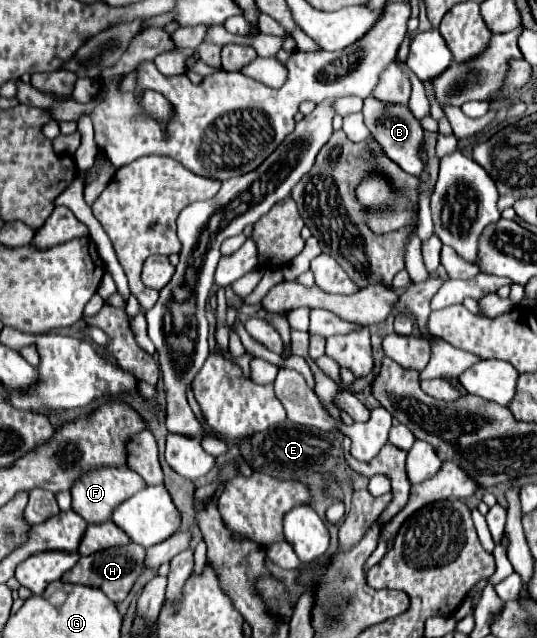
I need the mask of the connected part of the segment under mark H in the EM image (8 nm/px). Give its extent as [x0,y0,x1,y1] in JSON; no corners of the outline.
[62,543,146,605]

